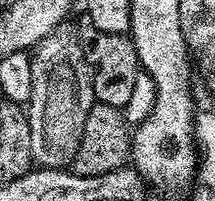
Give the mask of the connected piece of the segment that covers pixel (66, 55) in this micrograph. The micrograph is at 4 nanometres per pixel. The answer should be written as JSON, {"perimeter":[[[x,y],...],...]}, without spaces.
{"perimeter":[[[67,27],[54,29],[40,44],[34,46],[30,59],[30,99],[25,106],[28,127],[32,133],[32,159],[43,169],[63,169],[73,166],[76,151],[80,149],[84,123],[90,109],[96,104],[90,78],[90,65],[86,62],[86,49],[78,37]]]}

